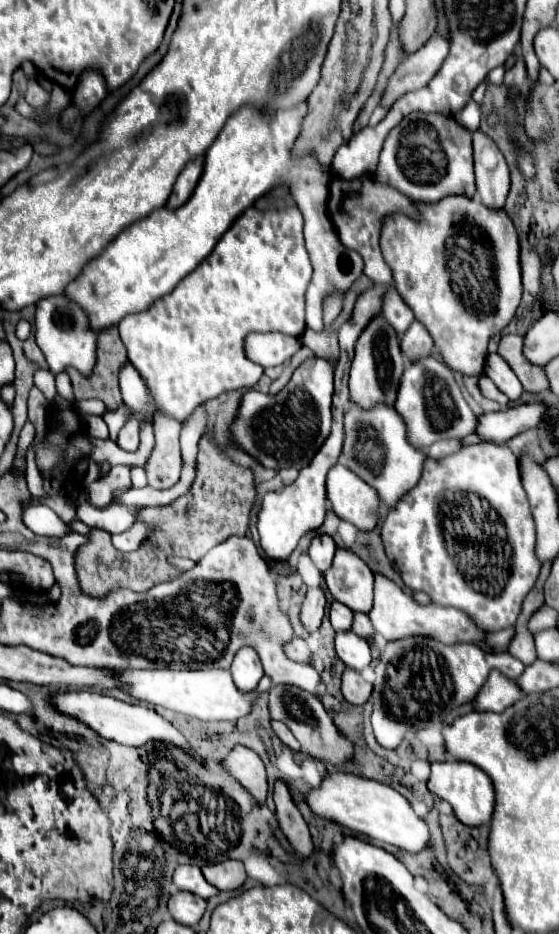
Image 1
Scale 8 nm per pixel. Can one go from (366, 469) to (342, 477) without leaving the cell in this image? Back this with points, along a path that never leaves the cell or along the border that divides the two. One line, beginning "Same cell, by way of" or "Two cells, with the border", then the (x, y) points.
Two cells, with the border (344, 462), (350, 470), (354, 471), (354, 474), (359, 479), (362, 479), (367, 485), (374, 488), (375, 493), (378, 493), (380, 502)

